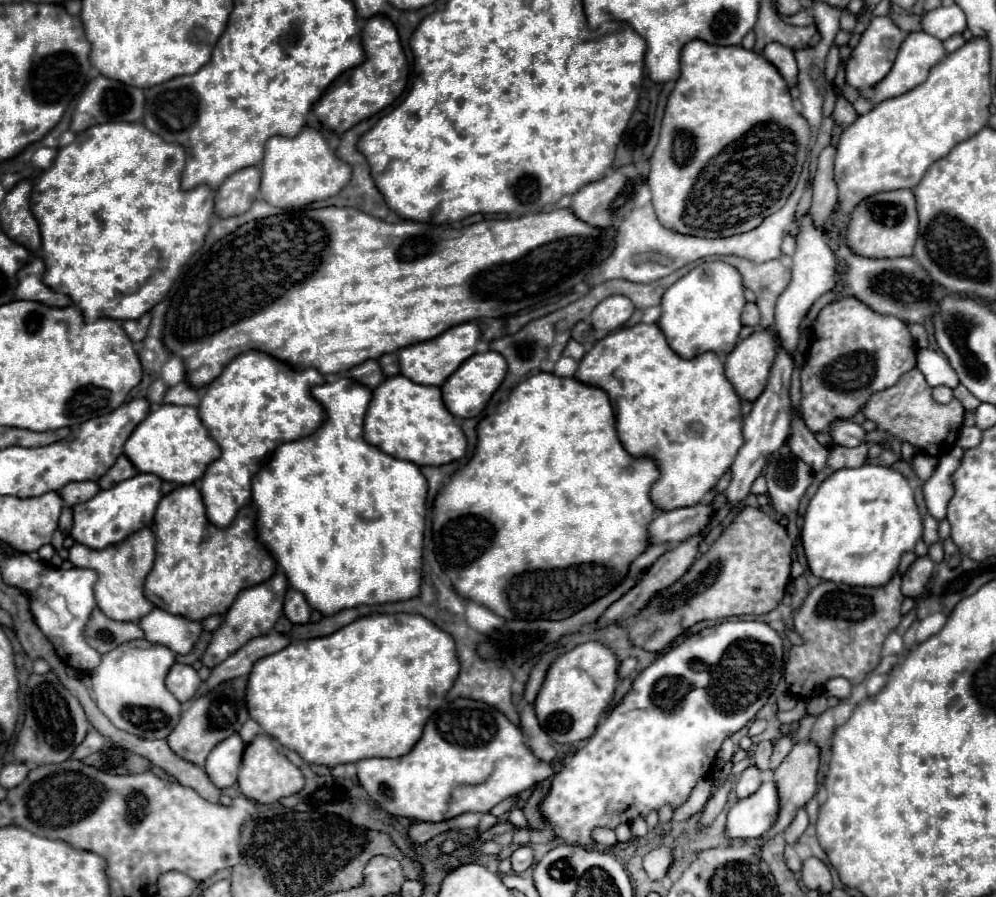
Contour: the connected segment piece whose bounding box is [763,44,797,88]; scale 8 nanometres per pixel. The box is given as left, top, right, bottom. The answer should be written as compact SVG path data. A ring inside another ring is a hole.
M767 44L763 50L763 56L781 72L781 76L789 84L789 88L797 86L797 62L795 62L793 50L789 50L781 44Z

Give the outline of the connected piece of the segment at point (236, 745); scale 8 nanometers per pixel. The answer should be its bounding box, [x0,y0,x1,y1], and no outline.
[205,734,245,790]

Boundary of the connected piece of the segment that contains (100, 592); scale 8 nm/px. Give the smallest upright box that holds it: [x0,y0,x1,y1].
[69,528,155,622]

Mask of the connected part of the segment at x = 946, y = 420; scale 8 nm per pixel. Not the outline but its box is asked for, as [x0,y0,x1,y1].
[861,366,965,456]

